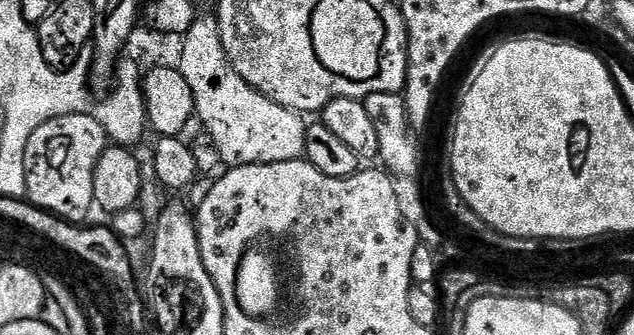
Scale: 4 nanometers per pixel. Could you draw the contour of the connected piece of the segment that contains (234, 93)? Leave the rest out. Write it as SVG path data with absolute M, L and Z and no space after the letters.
M197 17L196 23L188 29L182 48L182 62L179 70L186 76L186 84L190 84L190 92L194 92L196 105L195 117L201 122L203 133L212 138L212 142L220 153L220 161L225 167L249 166L250 164L270 164L271 162L295 162L304 153L304 132L306 122L295 110L286 108L265 94L260 94L228 63L226 52L222 48L220 23L215 17Z

